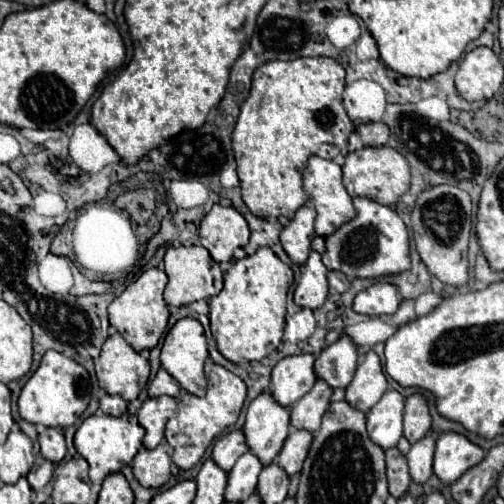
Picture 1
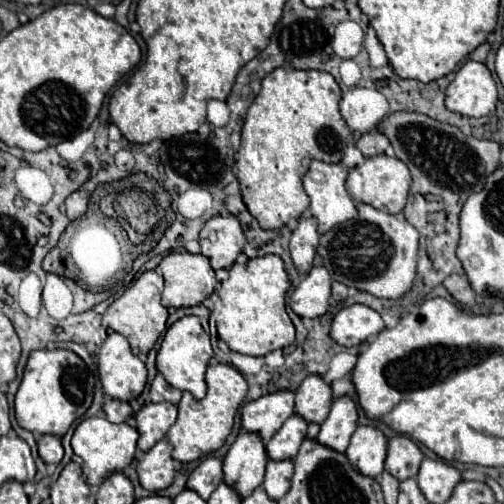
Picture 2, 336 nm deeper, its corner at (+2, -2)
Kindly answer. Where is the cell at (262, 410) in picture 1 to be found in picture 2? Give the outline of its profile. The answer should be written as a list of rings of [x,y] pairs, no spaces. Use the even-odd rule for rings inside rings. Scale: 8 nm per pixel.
[[[241,432],[231,444],[227,456],[223,458],[225,482],[235,486],[241,498],[249,496],[257,486],[263,484],[265,466],[267,466],[265,442],[255,432]]]

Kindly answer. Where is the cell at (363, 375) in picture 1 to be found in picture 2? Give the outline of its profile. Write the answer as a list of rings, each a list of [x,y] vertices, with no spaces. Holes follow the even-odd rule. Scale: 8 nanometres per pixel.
[[[341,396],[333,402],[329,416],[321,424],[317,440],[337,452],[345,452],[357,428],[357,420],[359,420],[357,404],[349,396]]]

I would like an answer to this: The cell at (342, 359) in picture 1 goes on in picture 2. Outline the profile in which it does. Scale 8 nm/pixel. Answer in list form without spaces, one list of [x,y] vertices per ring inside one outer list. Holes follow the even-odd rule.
[[[309,374],[295,392],[295,412],[307,422],[323,422],[331,410],[333,392],[331,384],[321,374]]]

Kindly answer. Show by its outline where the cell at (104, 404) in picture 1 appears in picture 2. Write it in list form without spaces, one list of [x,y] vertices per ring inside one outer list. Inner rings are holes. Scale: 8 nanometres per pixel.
[[[105,398],[103,412],[105,412],[107,420],[109,420],[109,422],[115,422],[115,424],[125,422],[125,420],[133,414],[133,410],[131,410],[131,406],[129,406],[127,402],[115,400],[115,398]]]

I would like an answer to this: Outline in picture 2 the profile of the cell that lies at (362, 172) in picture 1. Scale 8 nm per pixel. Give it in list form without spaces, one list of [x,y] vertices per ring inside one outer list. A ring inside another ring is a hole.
[[[387,154],[369,156],[361,166],[355,166],[347,176],[347,192],[355,202],[365,202],[381,212],[399,214],[407,204],[407,192],[411,188],[409,168],[399,158],[389,158]]]

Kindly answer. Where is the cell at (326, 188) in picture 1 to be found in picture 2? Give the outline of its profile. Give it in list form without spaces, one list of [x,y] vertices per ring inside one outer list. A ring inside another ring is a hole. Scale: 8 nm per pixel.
[[[313,160],[311,166],[309,166],[309,170],[307,170],[307,174],[305,174],[305,178],[303,178],[303,188],[305,188],[307,196],[309,196],[311,214],[319,222],[319,226],[317,226],[319,234],[325,234],[327,230],[331,230],[333,226],[337,226],[341,222],[357,218],[355,202],[349,196],[349,192],[345,190],[345,178],[347,178],[347,174],[349,174],[349,170],[341,162],[327,164],[327,162]]]

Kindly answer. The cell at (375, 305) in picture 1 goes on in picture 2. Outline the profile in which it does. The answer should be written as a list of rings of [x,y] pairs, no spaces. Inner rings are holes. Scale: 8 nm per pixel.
[[[353,304],[339,310],[331,324],[331,338],[343,346],[355,346],[375,338],[385,328],[379,312],[365,304]]]

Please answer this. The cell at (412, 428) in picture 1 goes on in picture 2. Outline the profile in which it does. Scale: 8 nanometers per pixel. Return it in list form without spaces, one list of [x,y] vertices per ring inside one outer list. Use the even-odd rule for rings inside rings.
[[[395,436],[389,440],[385,470],[391,472],[395,478],[415,478],[421,466],[423,452],[409,436]]]

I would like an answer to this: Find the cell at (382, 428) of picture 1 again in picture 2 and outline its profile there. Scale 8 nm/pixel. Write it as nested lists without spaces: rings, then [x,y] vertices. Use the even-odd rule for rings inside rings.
[[[359,426],[347,448],[347,458],[365,476],[377,478],[387,458],[387,438],[375,426]]]

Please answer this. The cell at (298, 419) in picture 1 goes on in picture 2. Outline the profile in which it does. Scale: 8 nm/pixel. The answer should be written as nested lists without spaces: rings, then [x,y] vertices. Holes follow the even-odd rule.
[[[299,414],[289,416],[287,422],[281,426],[281,430],[275,432],[271,440],[265,444],[269,458],[271,460],[295,458],[305,434],[307,434],[307,422]]]

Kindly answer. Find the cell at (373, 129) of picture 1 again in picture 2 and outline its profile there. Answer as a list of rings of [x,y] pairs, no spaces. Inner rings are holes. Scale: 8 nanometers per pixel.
[[[379,130],[367,132],[359,138],[357,148],[363,152],[363,156],[375,156],[375,154],[393,154],[391,142],[387,140],[385,134],[381,134]]]

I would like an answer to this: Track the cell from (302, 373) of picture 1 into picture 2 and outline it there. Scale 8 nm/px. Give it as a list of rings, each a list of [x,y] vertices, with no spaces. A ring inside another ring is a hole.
[[[277,390],[265,394],[243,406],[243,428],[249,432],[261,434],[263,440],[269,440],[283,422],[295,412],[295,392]]]

